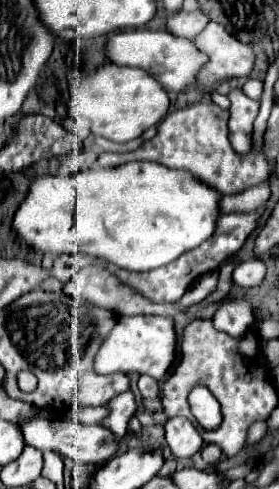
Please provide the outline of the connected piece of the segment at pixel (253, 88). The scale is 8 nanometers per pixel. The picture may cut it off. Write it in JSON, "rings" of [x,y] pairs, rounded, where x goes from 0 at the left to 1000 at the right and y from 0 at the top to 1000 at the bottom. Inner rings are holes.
{"rings":[[[892,160],[878,172],[871,172],[871,188],[907,200],[907,204],[928,204],[935,200],[935,188],[943,188],[943,168],[914,164],[914,160]]]}

